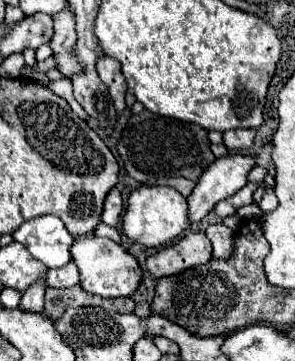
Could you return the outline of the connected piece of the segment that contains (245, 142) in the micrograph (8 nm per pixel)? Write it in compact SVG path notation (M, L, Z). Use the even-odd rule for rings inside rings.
M228 130L224 132L224 146L232 152L238 152L238 150L246 150L254 144L254 134L256 130Z

